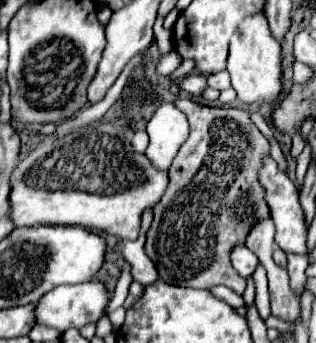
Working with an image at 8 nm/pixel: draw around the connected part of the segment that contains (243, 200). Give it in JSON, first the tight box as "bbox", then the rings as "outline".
{"bbox":[145,97,271,295],"outline":[[[183,97],[175,99],[173,103],[179,111],[187,115],[189,137],[173,159],[167,191],[153,207],[155,219],[147,231],[145,253],[155,263],[159,277],[165,283],[195,289],[211,289],[215,285],[225,285],[241,295],[245,289],[245,279],[237,275],[229,255],[233,247],[245,243],[247,235],[257,223],[271,217],[269,205],[265,201],[265,187],[259,183],[259,169],[269,155],[269,141],[261,135],[261,131],[249,119],[249,113],[243,109],[203,107]]]}

